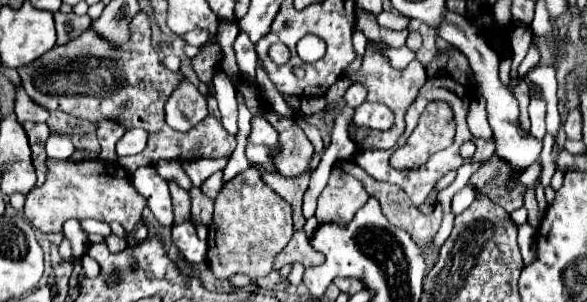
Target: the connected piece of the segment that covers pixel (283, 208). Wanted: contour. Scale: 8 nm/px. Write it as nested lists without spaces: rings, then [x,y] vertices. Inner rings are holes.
[[[255,166],[225,182],[215,198],[215,214],[207,238],[207,264],[215,278],[225,280],[235,272],[243,272],[251,280],[257,280],[269,274],[273,258],[293,236],[291,214],[291,204],[265,184]]]

